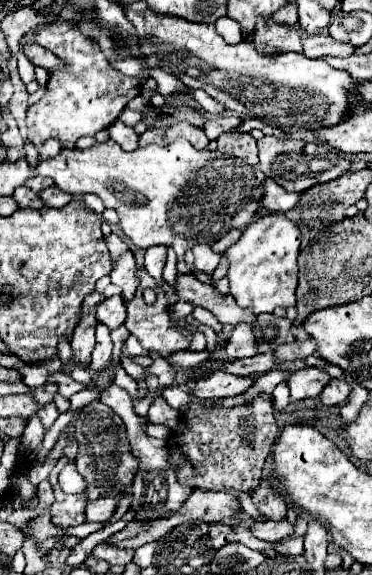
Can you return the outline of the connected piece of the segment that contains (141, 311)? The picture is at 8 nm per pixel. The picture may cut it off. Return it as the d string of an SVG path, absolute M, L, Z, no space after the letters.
M138 267L136 277L138 277L140 285L138 285L134 297L132 297L130 303L128 303L128 317L126 317L126 323L124 323L126 329L128 329L128 331L130 331L130 333L142 343L144 349L148 349L148 351L156 351L160 357L170 357L170 355L176 353L176 351L188 351L188 347L190 347L190 339L188 339L182 331L178 331L176 327L172 327L172 323L170 323L170 315L168 315L168 311L166 311L166 297L164 297L164 293L156 291L156 293L158 293L158 299L156 299L154 305L146 305L144 299L142 299L142 291L144 291L146 287L158 289L156 281L148 275L148 271L146 271L144 267Z

